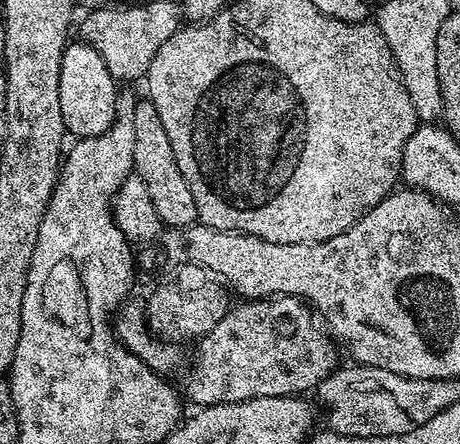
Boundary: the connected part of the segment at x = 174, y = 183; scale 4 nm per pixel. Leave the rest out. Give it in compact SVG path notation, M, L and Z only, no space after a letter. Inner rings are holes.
M149 98L137 101L132 110L134 115L134 172L148 186L148 194L152 198L152 206L156 206L156 214L160 214L163 225L167 229L186 228L190 224L199 223L196 202L192 198L192 190L188 190L188 182L184 182L184 174L180 174L180 166L176 166L176 154L172 154L172 142L168 142L168 133L160 123L160 113Z

